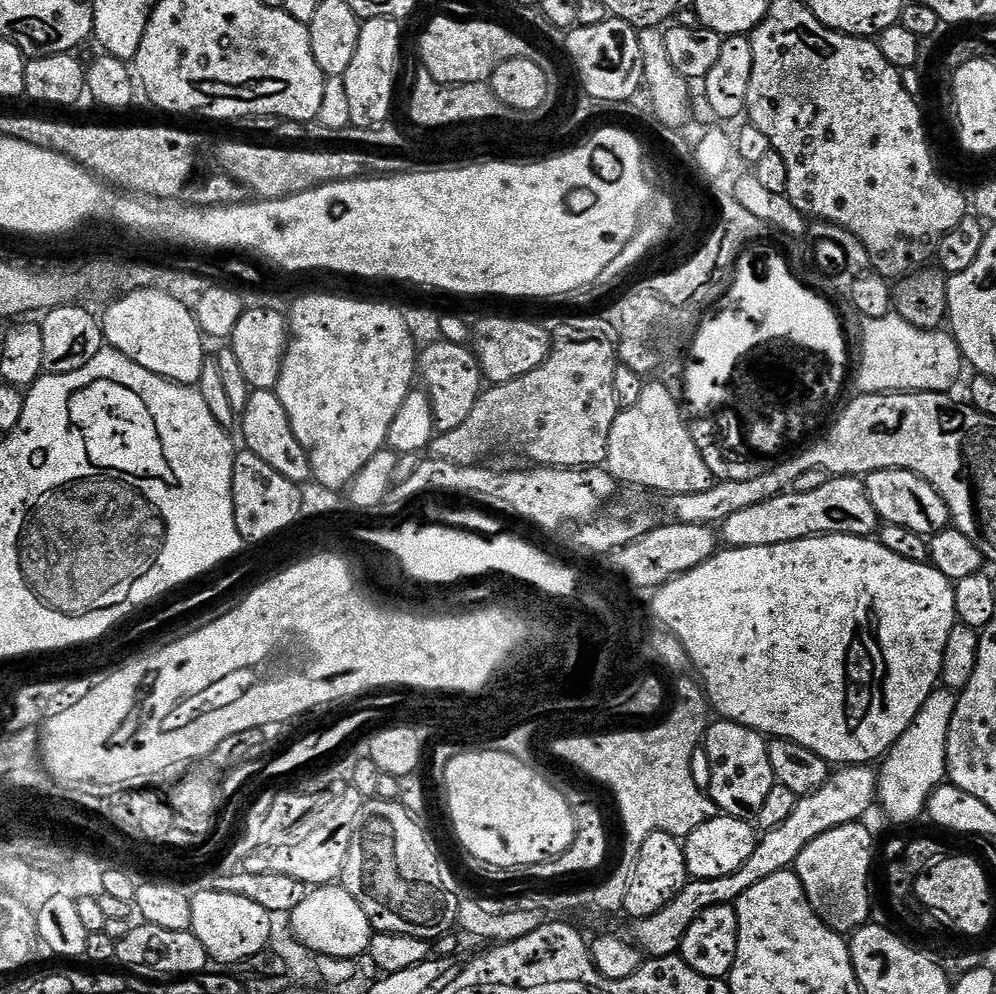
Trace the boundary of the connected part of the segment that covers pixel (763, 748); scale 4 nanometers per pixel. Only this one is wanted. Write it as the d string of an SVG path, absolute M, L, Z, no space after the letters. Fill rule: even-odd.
M717 719L704 733L702 752L708 755L706 791L723 815L739 820L755 821L770 797L774 770L770 770L768 740L752 728L733 720Z

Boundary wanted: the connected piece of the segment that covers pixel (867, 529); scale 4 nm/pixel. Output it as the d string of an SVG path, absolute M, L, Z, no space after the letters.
M834 476L825 479L818 490L798 492L789 490L770 498L766 502L758 502L758 506L746 506L746 510L738 510L738 514L730 514L724 523L719 525L718 532L723 543L730 548L746 546L778 546L782 542L798 542L811 536L866 536L877 535L882 521L868 497L863 479L858 476Z

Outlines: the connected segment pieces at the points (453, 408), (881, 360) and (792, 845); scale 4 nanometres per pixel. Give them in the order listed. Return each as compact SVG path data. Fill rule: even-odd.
M436 338L433 344L423 345L418 356L418 376L424 384L423 391L428 393L436 426L440 432L449 432L462 422L466 422L470 410L474 410L474 402L478 402L482 391L482 373L480 361L471 347L455 344L443 338Z
M895 312L888 313L882 318L862 318L862 356L856 372L857 391L866 393L882 392L948 392L960 376L964 359L949 331L943 329L918 329L901 315Z
M872 766L837 767L821 788L797 799L793 813L786 821L776 829L765 831L757 839L754 854L750 854L748 861L738 866L734 874L726 874L726 878L689 879L683 890L669 904L662 906L658 914L650 914L650 918L635 921L631 925L633 928L630 936L636 947L652 958L677 955L686 938L686 930L692 925L694 918L710 910L710 906L735 905L738 897L746 894L750 886L758 886L762 878L770 878L770 874L791 869L802 850L820 834L826 834L827 831L846 823L863 821L864 815L871 810L872 804L874 808L878 800L877 779L877 769Z

